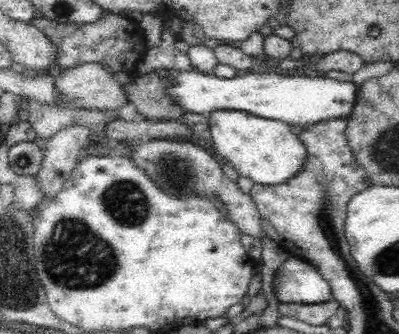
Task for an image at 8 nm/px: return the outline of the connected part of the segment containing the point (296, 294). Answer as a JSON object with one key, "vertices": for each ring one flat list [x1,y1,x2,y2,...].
{"vertices":[[291,257,278,267,273,289,283,303,313,305,334,299,330,286,315,266]]}

